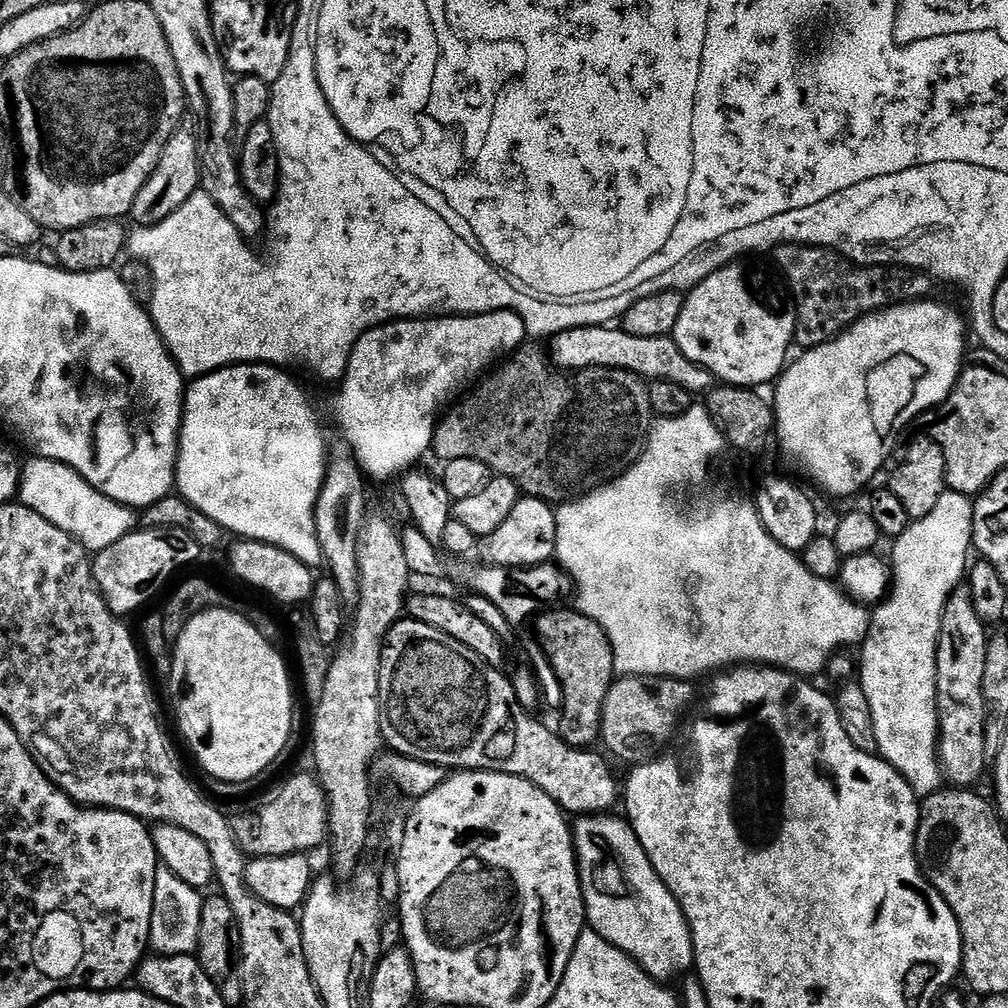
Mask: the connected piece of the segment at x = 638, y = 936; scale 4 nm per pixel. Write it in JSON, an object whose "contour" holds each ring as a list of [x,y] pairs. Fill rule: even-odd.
{"contour":[[[585,814],[578,822],[584,828],[573,831],[572,842],[576,845],[587,927],[637,960],[647,976],[668,982],[679,972],[687,973],[694,964],[688,920],[642,850],[631,824],[624,818],[615,820],[612,814]]]}

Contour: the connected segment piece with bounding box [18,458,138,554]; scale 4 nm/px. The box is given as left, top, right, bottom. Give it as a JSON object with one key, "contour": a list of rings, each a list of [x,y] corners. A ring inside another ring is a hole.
{"contour":[[[35,458],[23,465],[20,474],[19,503],[42,514],[46,522],[54,522],[58,530],[66,530],[76,537],[89,553],[97,554],[137,527],[138,521],[131,507],[111,500],[93,488],[67,464],[59,460]]]}

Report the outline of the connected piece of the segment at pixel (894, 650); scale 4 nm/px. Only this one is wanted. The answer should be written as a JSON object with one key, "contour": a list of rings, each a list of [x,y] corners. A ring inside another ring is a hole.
{"contour":[[[944,490],[937,497],[934,508],[928,514],[920,519],[913,519],[904,533],[895,537],[892,548],[892,558],[890,557],[891,585],[890,591],[882,600],[871,609],[871,624],[868,634],[863,640],[860,652],[860,664],[858,660],[858,672],[860,668],[860,677],[858,683],[865,692],[866,701],[869,703],[870,718],[873,722],[874,738],[876,739],[875,751],[884,757],[884,760],[890,766],[894,766],[906,778],[906,782],[911,788],[923,790],[923,788],[932,788],[936,784],[936,779],[941,779],[942,769],[940,767],[940,757],[938,755],[938,735],[940,731],[940,719],[936,713],[936,639],[940,634],[940,616],[948,601],[948,597],[957,589],[961,580],[965,577],[966,569],[969,567],[968,552],[972,548],[972,528],[974,514],[972,514],[973,501],[960,492]]]}

